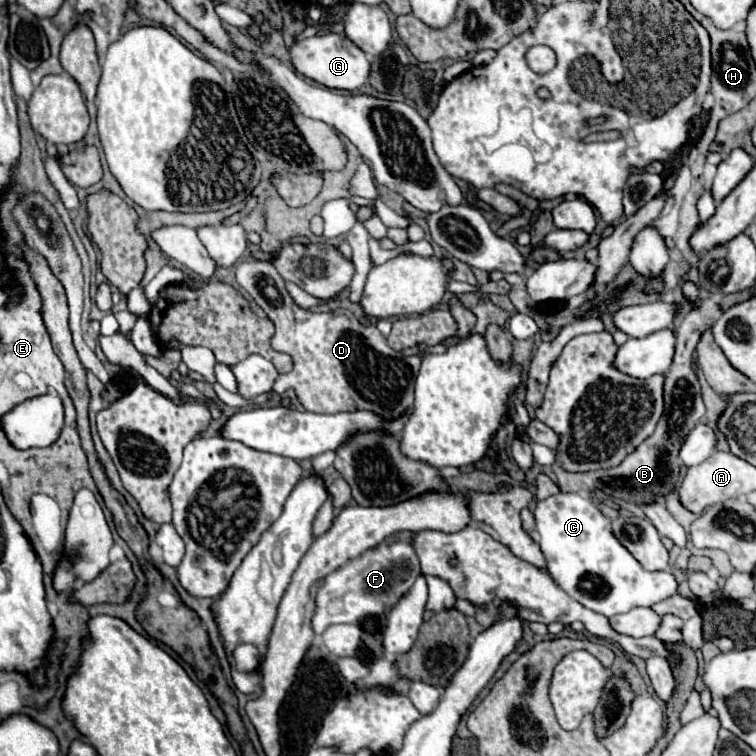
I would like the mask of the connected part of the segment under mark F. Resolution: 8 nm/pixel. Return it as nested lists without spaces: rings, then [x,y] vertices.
[[[381,541],[325,577],[317,593],[313,631],[321,635],[335,623],[357,623],[369,615],[387,615],[421,575],[415,547],[407,541]]]

